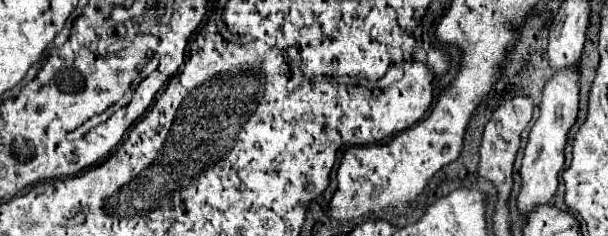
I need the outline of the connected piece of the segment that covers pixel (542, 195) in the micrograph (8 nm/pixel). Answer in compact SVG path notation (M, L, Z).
M577 67L573 71L561 71L557 73L543 91L543 101L541 101L541 115L535 121L531 133L529 133L529 143L525 147L523 163L519 169L519 175L523 179L521 191L517 195L517 211L521 219L527 219L529 213L537 205L545 205L557 191L559 183L559 173L565 165L565 145L567 145L567 133L571 125L575 123L577 117L577 105L579 105L579 85L577 85L579 73Z

